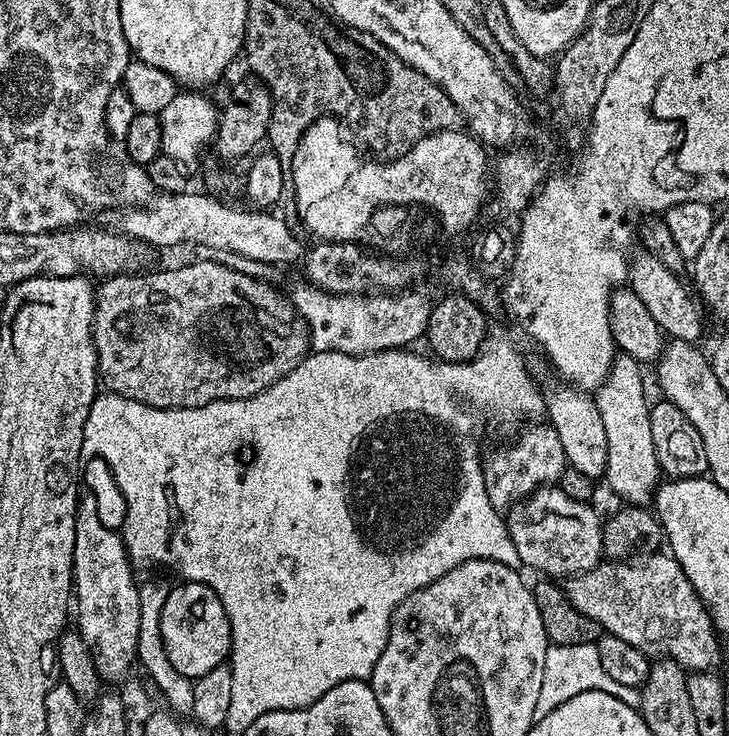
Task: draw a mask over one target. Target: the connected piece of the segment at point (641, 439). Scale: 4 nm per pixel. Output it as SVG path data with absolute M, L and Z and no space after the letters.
M625 354L617 355L612 361L612 369L608 371L608 377L595 389L594 399L598 410L602 414L602 426L606 426L606 442L608 443L608 461L603 479L608 480L612 492L621 496L621 501L632 506L648 506L653 503L658 485L662 480L660 458L656 453L654 434L651 433L650 422L652 410L650 399L644 393L644 372L641 361Z

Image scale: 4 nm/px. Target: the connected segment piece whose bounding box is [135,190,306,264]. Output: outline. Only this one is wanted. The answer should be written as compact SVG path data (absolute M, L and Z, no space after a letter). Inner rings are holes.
M195 190L176 195L161 195L155 201L153 212L140 210L135 213L136 228L141 240L147 240L157 249L172 248L175 244L184 244L187 240L197 240L208 248L217 248L220 252L233 252L236 256L245 256L248 260L257 260L260 264L292 264L305 255L306 248L300 245L292 228L280 216L271 216L268 210L243 212L240 208L231 208L212 196L199 196Z

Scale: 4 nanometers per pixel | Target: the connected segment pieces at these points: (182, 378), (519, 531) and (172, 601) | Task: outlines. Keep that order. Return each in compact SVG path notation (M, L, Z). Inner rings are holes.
M196 260L193 262L193 264L184 264L181 266L181 268L172 268L169 270L169 272L158 272L159 270L151 270L145 272L143 275L127 275L127 276L109 276L107 278L101 279L99 281L98 287L95 289L94 292L94 299L96 301L96 308L94 311L92 311L92 320L104 320L104 312L157 312L157 313L162 313L162 312L170 312L170 318L172 320L186 320L184 324L182 322L178 322L178 330L176 332L192 332L192 350L188 350L190 354L192 354L192 362L188 362L190 366L186 366L186 368L192 368L192 372L98 372L99 379L102 381L103 387L104 384L106 387L109 388L110 391L112 392L117 392L117 397L126 399L126 400L136 400L140 404L145 404L146 406L150 406L151 408L197 408L198 406L206 406L210 402L214 402L215 400L245 400L246 398L250 398L251 396L256 396L260 392L264 392L267 390L270 386L274 386L281 380L282 378L286 378L286 374L290 374L290 370L294 370L295 368L298 367L299 364L301 364L305 358L305 356L309 355L310 352L310 333L308 330L308 323L304 321L304 319L301 318L300 312L294 305L292 305L291 299L287 295L284 296L282 293L279 292L278 289L276 288L271 288L270 285L267 284L266 281L264 280L255 280L254 277L252 276L247 276L246 273L244 272L239 272L238 269L236 268L227 268L226 265L224 264L219 264L218 261L216 260Z
M545 486L533 492L527 500L515 505L511 511L510 519L507 521L508 533L512 535L514 546L518 550L518 558L521 565L529 564L532 568L537 568L540 574L548 578L575 578L582 572L589 572L591 568L601 563L605 555L603 538L604 525L602 516L592 509L591 503L575 500L566 494L559 486Z
M193 580L171 589L162 609L161 636L170 662L193 682L225 663L232 651L232 631L220 596L210 586Z

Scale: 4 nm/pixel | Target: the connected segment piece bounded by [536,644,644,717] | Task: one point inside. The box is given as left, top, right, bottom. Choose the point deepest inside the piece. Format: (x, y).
(571, 669)

